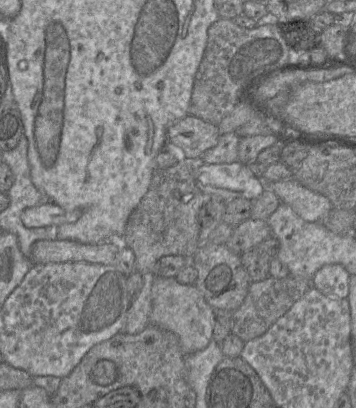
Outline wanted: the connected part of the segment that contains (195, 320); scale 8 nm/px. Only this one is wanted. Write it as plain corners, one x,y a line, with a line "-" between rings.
156,276
151,289
152,311
149,325
171,331
178,336
185,355
205,349
213,339
214,309
205,301
195,285
184,285
175,277

